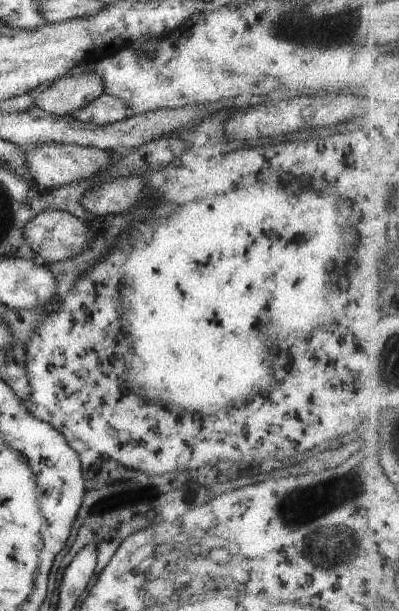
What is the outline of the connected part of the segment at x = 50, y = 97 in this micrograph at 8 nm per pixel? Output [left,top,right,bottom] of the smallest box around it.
[30,66,103,116]

